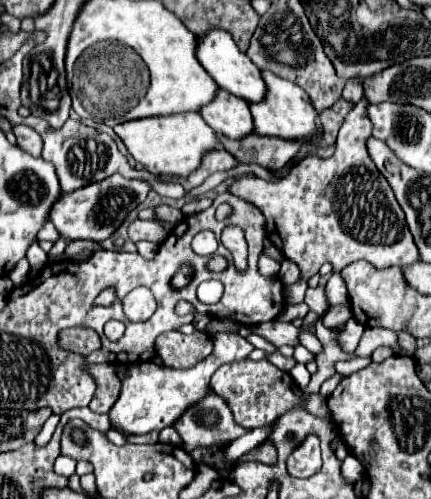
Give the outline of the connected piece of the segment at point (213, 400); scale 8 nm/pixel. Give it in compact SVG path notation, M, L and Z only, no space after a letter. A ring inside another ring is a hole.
M210 392L210 398L204 398L200 406L186 410L186 414L174 424L174 428L182 436L184 448L188 452L196 448L210 448L222 442L230 444L250 432L236 424L234 414L228 410L228 404L214 392Z

